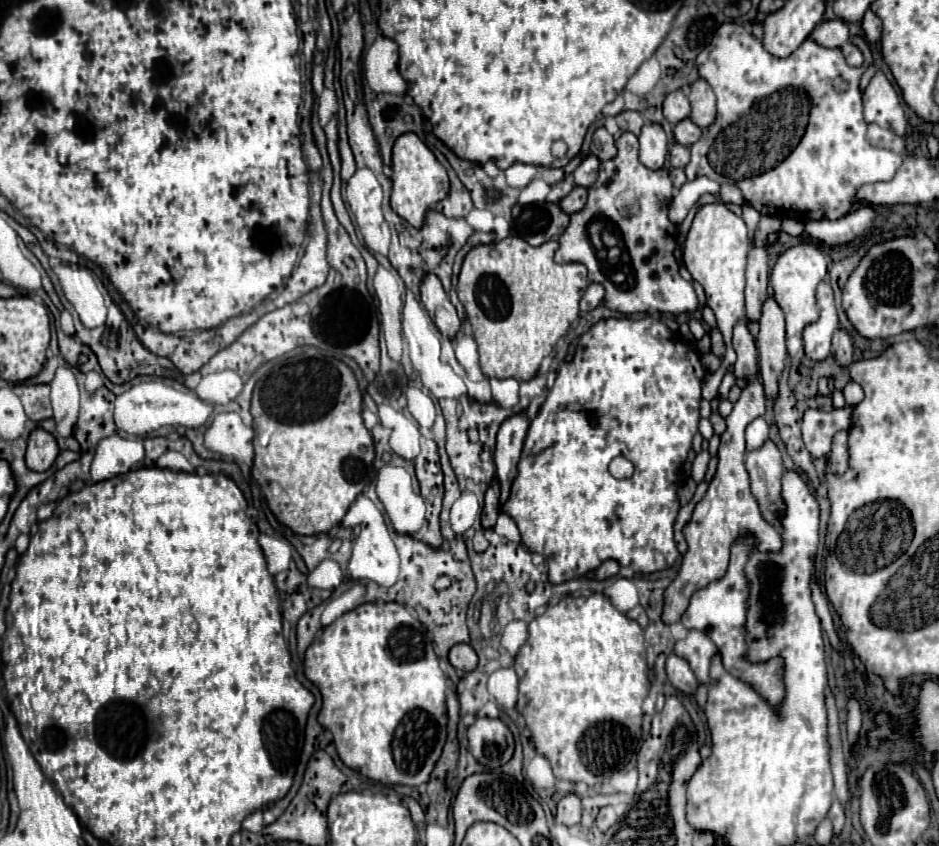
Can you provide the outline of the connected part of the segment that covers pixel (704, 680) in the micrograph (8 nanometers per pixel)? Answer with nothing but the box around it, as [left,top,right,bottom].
[675,631,717,685]

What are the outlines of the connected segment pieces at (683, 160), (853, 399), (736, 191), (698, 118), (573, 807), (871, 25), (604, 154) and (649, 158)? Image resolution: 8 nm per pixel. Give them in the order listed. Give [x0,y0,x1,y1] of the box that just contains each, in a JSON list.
[[669,143,689,167],[843,381,864,407],[719,185,745,205],[689,79,715,129],[555,795,581,825],[861,9,881,43],[591,127,617,161],[639,123,667,171]]

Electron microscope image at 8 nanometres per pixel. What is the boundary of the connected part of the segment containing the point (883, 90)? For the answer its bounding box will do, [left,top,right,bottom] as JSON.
[863,71,905,135]

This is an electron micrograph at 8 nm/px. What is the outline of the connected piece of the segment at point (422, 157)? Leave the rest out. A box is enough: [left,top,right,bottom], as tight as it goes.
[391,133,449,229]

